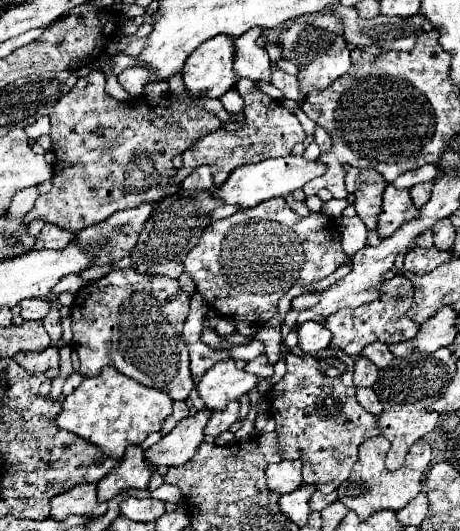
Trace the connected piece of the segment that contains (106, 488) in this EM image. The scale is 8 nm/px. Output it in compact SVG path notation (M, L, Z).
M139 445L127 447L123 459L97 483L97 499L109 501L127 489L147 489L151 467L143 459L143 449Z

